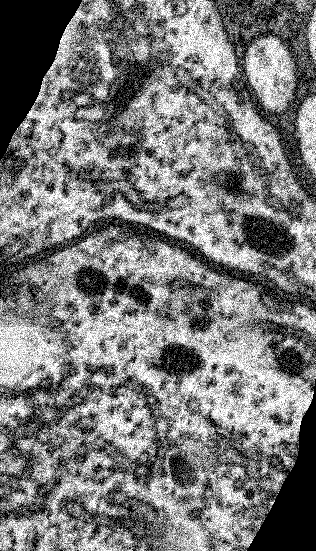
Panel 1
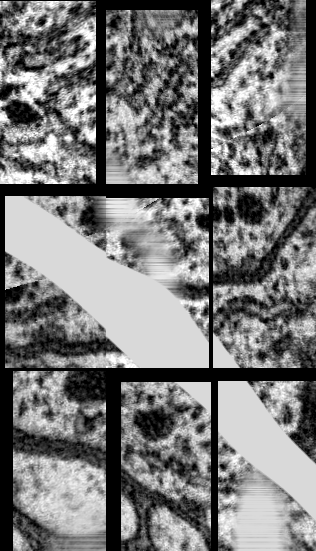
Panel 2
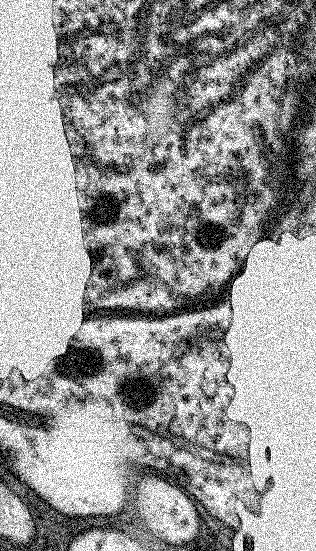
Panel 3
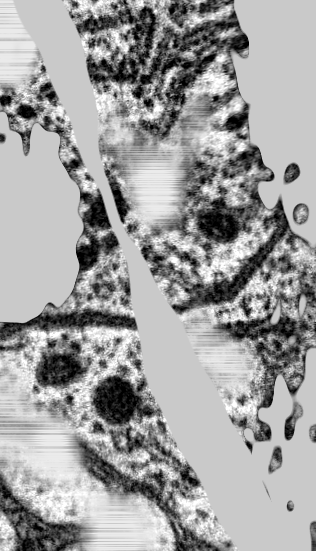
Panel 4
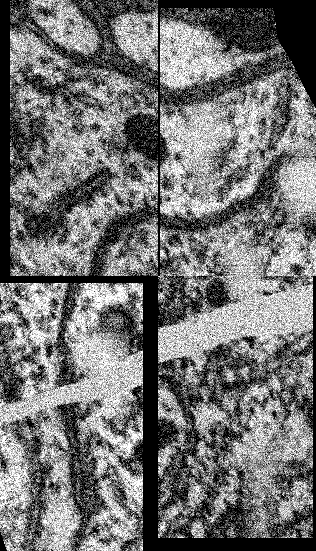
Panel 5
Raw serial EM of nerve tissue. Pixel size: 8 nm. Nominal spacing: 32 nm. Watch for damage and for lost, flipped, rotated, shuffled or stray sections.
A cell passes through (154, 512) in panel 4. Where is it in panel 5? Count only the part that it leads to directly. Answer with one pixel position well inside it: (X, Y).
(66, 23)

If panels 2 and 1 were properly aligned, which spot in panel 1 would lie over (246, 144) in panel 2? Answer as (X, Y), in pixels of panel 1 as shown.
(59, 324)

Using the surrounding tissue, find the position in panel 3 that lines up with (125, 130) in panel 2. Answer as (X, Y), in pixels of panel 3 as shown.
(135, 138)

